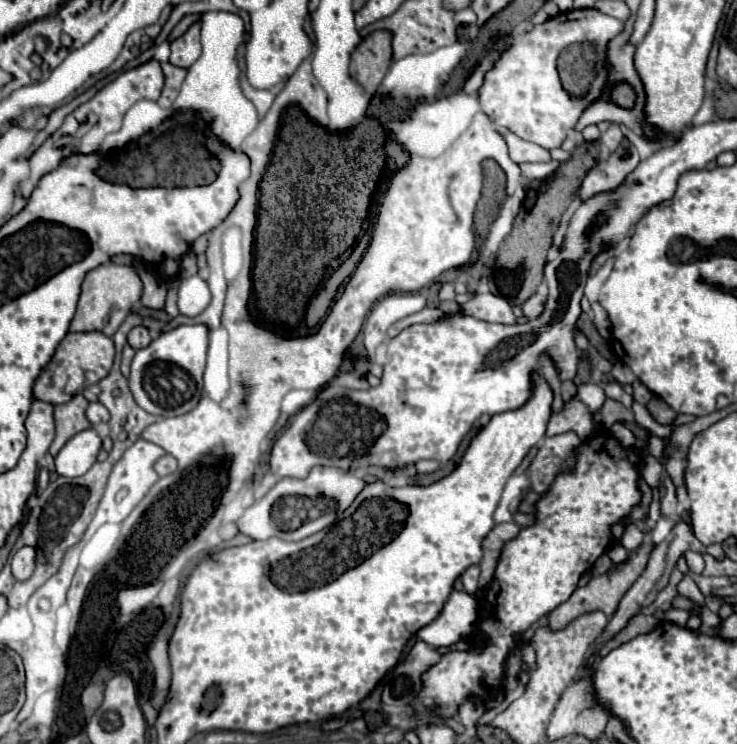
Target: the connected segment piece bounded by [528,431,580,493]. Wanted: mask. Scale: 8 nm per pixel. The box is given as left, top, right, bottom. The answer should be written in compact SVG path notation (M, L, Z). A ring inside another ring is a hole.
M574 431L544 437L538 445L538 453L528 467L530 489L536 493L548 491L550 483L558 475L558 471L566 471L574 465L574 447L580 445L580 439Z

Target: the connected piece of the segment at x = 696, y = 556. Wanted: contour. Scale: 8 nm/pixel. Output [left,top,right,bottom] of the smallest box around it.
[684,551,704,573]

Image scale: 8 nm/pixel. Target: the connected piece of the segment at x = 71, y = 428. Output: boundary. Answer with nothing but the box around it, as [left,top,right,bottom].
[50,395,92,455]

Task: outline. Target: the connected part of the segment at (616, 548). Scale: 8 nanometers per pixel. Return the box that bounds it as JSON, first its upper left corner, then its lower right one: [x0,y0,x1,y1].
[606,543,628,564]

